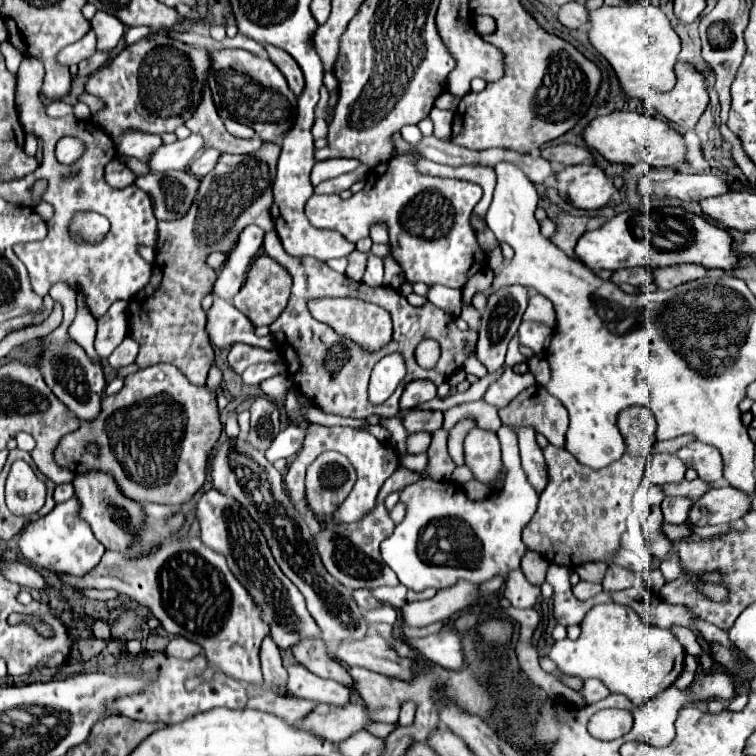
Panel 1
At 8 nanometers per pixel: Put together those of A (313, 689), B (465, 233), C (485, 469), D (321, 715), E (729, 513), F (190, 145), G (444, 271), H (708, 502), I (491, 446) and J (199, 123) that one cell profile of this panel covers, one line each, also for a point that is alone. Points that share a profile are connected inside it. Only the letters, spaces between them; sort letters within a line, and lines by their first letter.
A
B G
C I
D
E H
F
J

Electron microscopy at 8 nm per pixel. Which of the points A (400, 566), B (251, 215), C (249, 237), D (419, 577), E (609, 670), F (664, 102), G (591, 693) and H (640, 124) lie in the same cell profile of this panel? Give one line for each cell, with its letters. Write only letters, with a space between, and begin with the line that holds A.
A D
B
C
E
F
G
H

